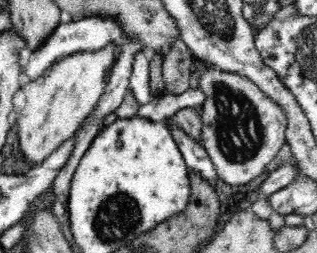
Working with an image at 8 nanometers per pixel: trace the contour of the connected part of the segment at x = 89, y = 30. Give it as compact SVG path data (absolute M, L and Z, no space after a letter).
M93 16L79 20L69 20L67 23L59 23L54 28L54 31L48 37L45 37L45 40L37 48L31 51L23 74L28 76L29 80L33 82L33 80L39 78L51 65L54 65L55 62L59 62L59 60L71 53L92 51L101 48L107 43L117 43L119 45L121 40L121 29L110 18Z

